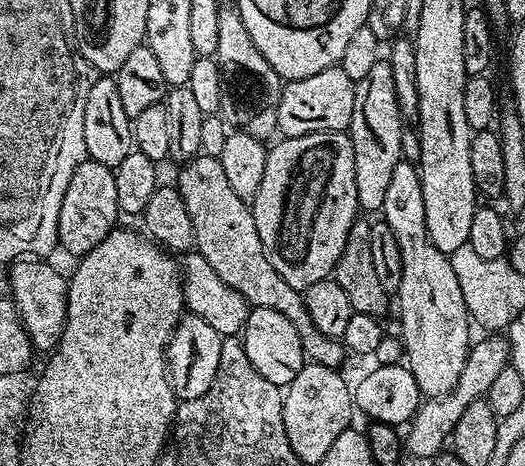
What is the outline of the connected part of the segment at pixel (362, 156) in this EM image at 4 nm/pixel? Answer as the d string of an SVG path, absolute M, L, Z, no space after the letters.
M378 61L367 77L356 80L355 109L351 113L348 136L355 149L355 193L362 212L380 212L383 197L395 173L395 165L403 161L401 155L401 110L395 97L395 77L388 61Z

